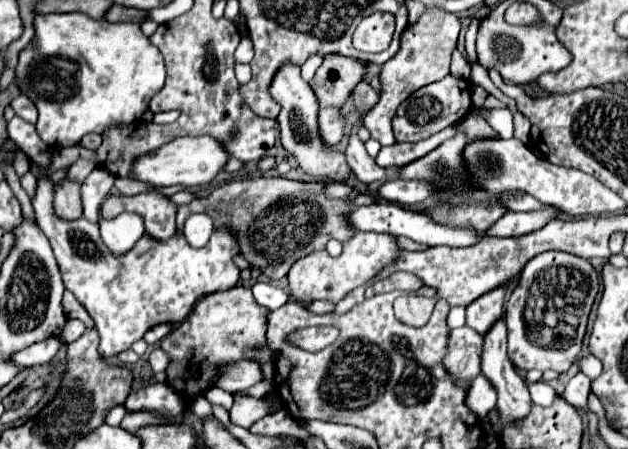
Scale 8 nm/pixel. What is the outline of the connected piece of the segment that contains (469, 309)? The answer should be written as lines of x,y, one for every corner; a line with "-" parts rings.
508,286
496,288
486,296
474,300
470,306
466,306
466,326
474,328
480,336
484,336
496,324
496,320
502,318
506,290

